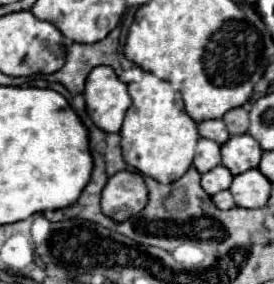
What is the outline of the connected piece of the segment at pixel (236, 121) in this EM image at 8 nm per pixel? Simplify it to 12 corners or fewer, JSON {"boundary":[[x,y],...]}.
{"boundary":[[244,108],[226,112],[230,136],[246,134],[248,112]]}

